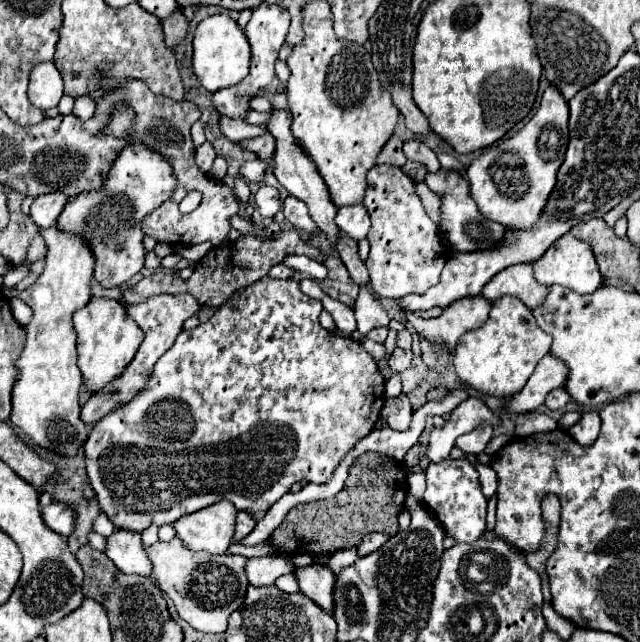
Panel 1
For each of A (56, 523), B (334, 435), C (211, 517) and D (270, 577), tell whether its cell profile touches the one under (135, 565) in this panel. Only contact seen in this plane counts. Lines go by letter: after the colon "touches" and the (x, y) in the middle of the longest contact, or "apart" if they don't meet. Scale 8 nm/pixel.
A: apart
B: touches (129, 528)
C: apart
D: apart

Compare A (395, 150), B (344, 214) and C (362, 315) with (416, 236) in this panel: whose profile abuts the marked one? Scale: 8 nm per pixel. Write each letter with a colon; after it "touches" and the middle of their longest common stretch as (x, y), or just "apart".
A: touches (389, 163)
B: touches (369, 218)
C: touches (373, 292)

